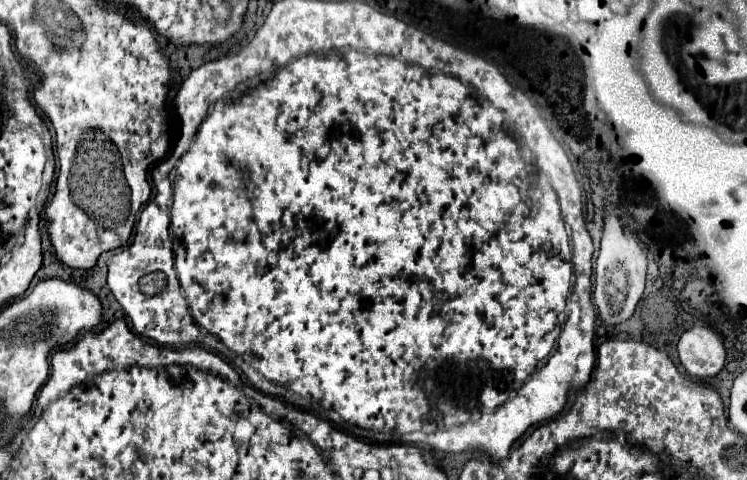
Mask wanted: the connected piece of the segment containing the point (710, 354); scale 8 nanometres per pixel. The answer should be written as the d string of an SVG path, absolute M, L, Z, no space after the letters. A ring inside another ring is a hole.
M690 328L680 336L678 356L690 376L712 378L724 368L726 350L714 330Z

